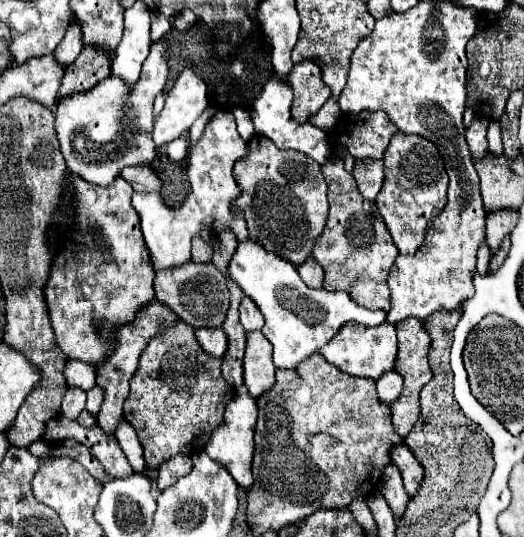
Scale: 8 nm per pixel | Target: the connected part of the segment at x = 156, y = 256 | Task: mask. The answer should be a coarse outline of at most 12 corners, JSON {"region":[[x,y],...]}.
{"region":[[235,117],[207,123],[193,145],[191,193],[133,195],[155,271],[191,259],[201,225],[247,239],[233,213],[233,165],[247,155]]}

